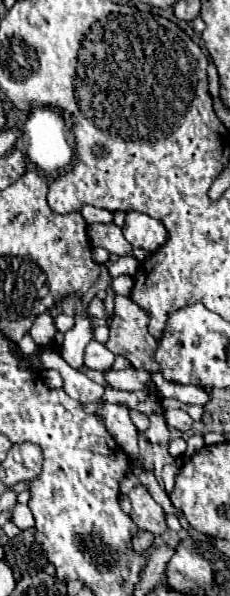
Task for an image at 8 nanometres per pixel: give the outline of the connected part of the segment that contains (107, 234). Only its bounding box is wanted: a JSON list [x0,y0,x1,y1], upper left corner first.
[89,224,147,260]

